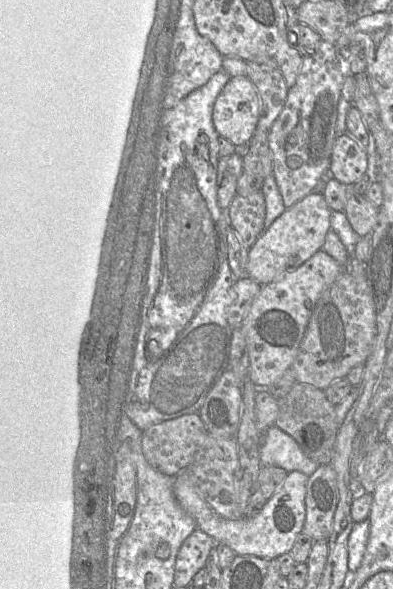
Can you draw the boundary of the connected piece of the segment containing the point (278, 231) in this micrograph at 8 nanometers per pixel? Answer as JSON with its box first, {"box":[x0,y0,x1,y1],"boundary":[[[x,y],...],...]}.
{"box":[247,190,331,286],"boundary":[[[317,190],[287,208],[249,249],[247,275],[263,286],[295,271],[317,251],[322,250],[331,229],[331,212],[323,194]]]}

